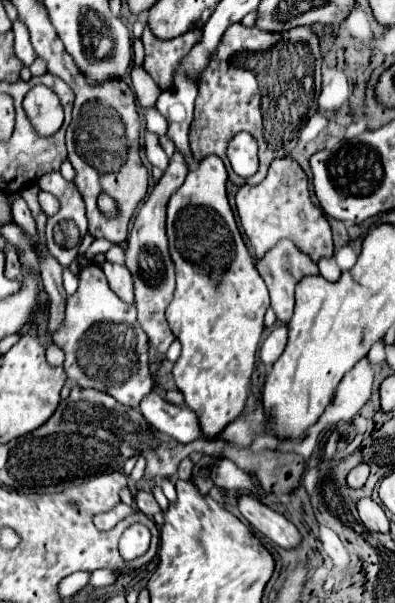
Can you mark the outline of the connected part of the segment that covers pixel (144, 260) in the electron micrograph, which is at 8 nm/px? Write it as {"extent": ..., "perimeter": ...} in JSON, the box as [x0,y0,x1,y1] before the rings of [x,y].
{"extent":[125,150,189,354],"perimeter":[[[175,150],[171,156],[169,168],[163,172],[161,180],[153,186],[149,198],[141,206],[141,210],[135,216],[133,228],[127,236],[127,250],[125,250],[125,268],[133,274],[133,284],[135,284],[135,306],[137,306],[137,320],[145,334],[149,336],[149,342],[157,348],[157,352],[165,354],[171,342],[175,340],[173,332],[167,326],[165,320],[165,308],[173,300],[175,292],[175,264],[169,254],[167,246],[167,236],[165,236],[165,206],[171,194],[183,184],[189,168],[185,162],[185,156]]]}

